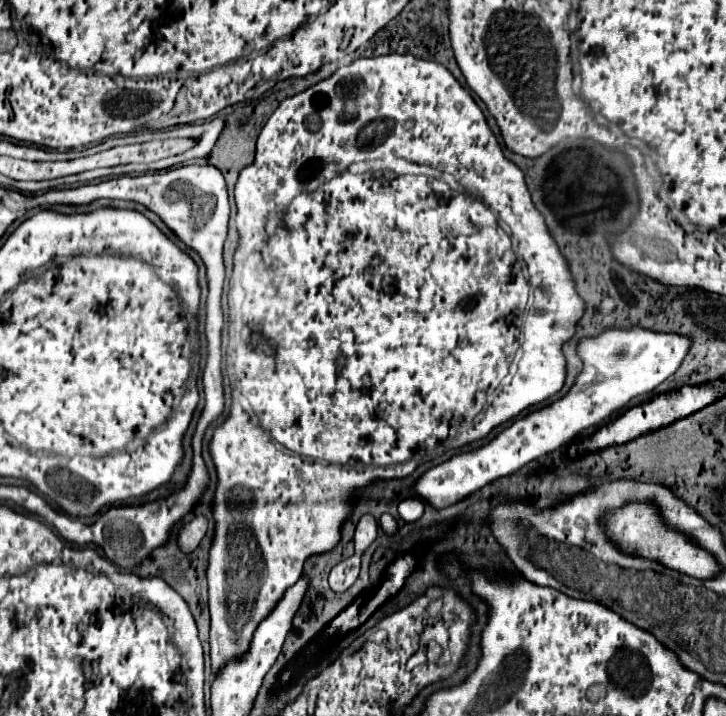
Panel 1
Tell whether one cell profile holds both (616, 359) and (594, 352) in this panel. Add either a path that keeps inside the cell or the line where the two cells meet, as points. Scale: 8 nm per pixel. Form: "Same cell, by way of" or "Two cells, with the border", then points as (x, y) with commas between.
Same cell, by way of (603, 360)

